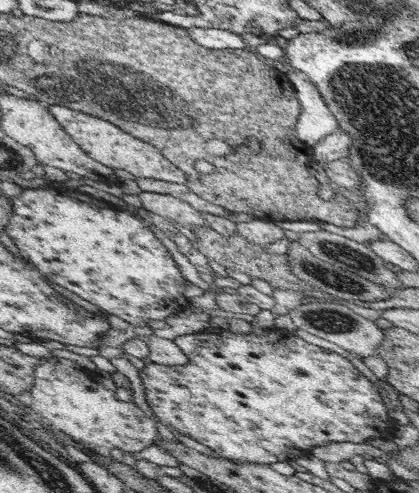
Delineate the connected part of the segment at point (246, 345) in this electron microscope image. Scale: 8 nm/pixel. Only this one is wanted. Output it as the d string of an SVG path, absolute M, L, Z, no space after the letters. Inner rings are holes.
M220 324L215 326L213 332L185 334L174 338L174 343L182 349L184 355L188 357L188 362L184 366L168 366L166 364L156 364L151 362L145 364L146 368L140 371L141 381L144 386L146 402L162 424L172 427L186 437L193 438L214 450L220 457L242 461L244 463L256 463L259 465L270 465L272 462L287 460L286 452L288 448L298 448L298 450L308 450L316 446L322 446L330 442L353 442L354 444L364 443L364 440L371 438L384 438L391 435L396 422L388 414L388 408L380 395L377 387L370 382L359 370L348 360L348 358L334 352L310 344L298 336L288 333L282 328L266 330L264 335L241 334L223 328Z

